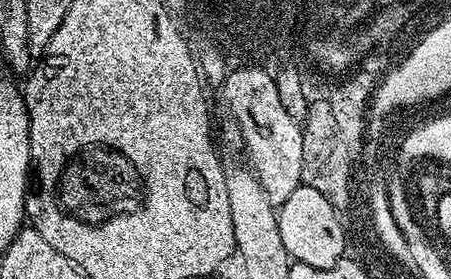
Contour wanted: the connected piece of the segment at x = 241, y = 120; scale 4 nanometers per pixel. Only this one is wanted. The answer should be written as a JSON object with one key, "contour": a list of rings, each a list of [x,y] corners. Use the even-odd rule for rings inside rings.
{"contour":[[[237,68],[228,73],[227,79],[221,85],[219,92],[221,98],[229,107],[235,118],[235,126],[241,132],[243,149],[245,148],[246,159],[250,161],[256,170],[262,186],[268,191],[268,198],[275,206],[280,206],[293,193],[294,186],[300,183],[302,162],[303,162],[303,142],[305,141],[304,129],[296,122],[285,107],[279,96],[277,80],[268,71],[261,68]]]}

